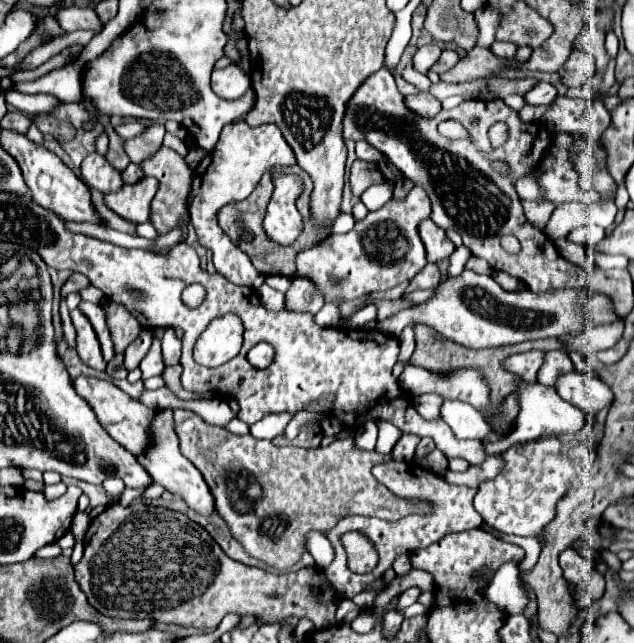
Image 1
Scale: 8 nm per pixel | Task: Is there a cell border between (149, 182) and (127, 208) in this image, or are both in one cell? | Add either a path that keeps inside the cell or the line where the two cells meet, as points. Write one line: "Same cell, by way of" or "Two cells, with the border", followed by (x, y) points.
Same cell, by way of (144, 198), (125, 206)

